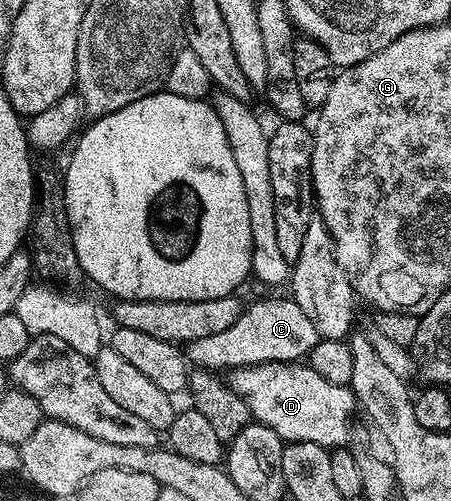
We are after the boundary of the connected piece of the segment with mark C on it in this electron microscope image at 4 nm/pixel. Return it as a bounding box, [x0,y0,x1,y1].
[185,297,320,372]

